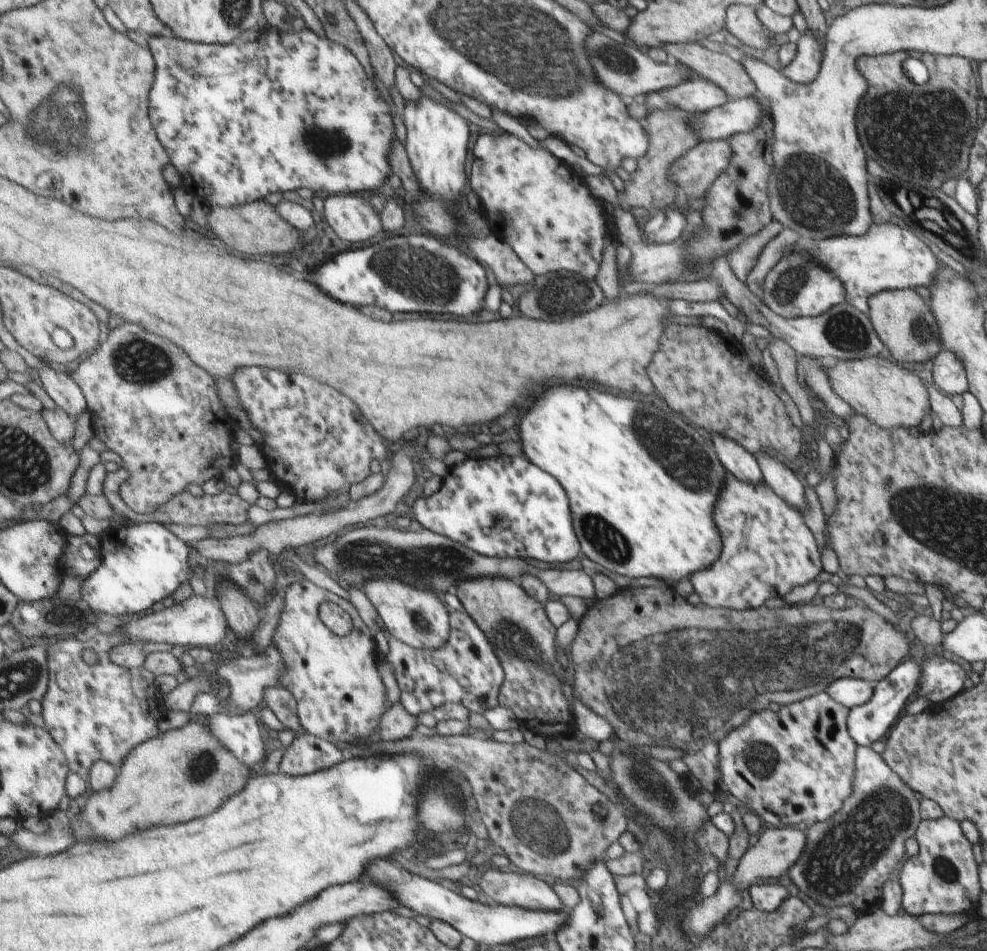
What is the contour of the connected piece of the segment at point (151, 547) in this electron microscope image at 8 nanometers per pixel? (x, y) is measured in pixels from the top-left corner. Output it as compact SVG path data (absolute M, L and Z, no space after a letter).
M164 523L134 524L121 530L108 529L102 533L103 563L82 586L82 596L95 611L114 616L142 614L154 604L174 594L182 582L192 578L189 543L174 534Z

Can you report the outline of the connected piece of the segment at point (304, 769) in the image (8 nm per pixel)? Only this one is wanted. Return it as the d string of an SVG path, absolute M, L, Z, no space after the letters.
M304 733L285 751L280 772L293 777L311 775L343 763L344 758L344 752L333 742Z

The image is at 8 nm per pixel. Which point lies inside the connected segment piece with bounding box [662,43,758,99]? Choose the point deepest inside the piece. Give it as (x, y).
(728, 74)

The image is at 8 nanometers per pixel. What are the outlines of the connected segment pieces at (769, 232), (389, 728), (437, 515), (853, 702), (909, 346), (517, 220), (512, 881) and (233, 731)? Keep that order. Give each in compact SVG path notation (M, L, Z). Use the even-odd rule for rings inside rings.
M773 219L770 224L765 226L762 234L755 234L753 237L749 237L735 251L731 251L726 256L736 277L745 282L764 246L774 236L778 236L783 228L784 226L780 221Z
M399 702L388 708L380 720L380 738L384 742L401 741L411 736L416 729L416 717L412 716Z
M521 456L515 457L490 457L473 460L468 458L464 463L450 468L449 473L442 478L441 488L430 496L430 498L416 499L413 505L414 514L416 519L422 524L425 529L429 531L434 531L435 533L444 535L445 537L451 538L454 541L458 541L462 544L465 544L467 547L470 547L472 550L477 551L480 554L486 555L487 557L510 557L510 558L534 558L534 560L540 560L540 562L546 562L546 564L558 564L558 562L568 562L574 560L578 554L580 554L580 543L576 540L574 536L574 528L570 524L570 518L572 516L568 512L568 500L566 500L566 494L562 490L562 486L546 472L542 472L540 468L536 468L526 456L522 458Z
M848 676L839 678L825 691L830 695L830 698L852 710L853 707L866 704L873 697L874 689L869 681Z
M902 288L881 291L869 301L869 319L896 362L910 364L910 362L923 362L934 364L934 359L943 350L941 335L938 335L937 321L930 310L930 301L922 298L918 290Z
M511 133L480 134L474 144L474 162L470 171L470 186L482 204L484 216L492 234L500 236L525 262L535 275L568 272L580 273L587 281L595 281L602 262L602 244L606 228L602 226L602 212L590 198L582 184L566 164L556 160L546 149L530 147L523 139Z
M496 866L484 870L482 890L498 905L521 907L527 911L550 911L566 915L570 909L556 894L553 886L530 873Z
M214 714L211 716L213 731L234 751L234 754L251 767L262 766L266 742L256 714Z

